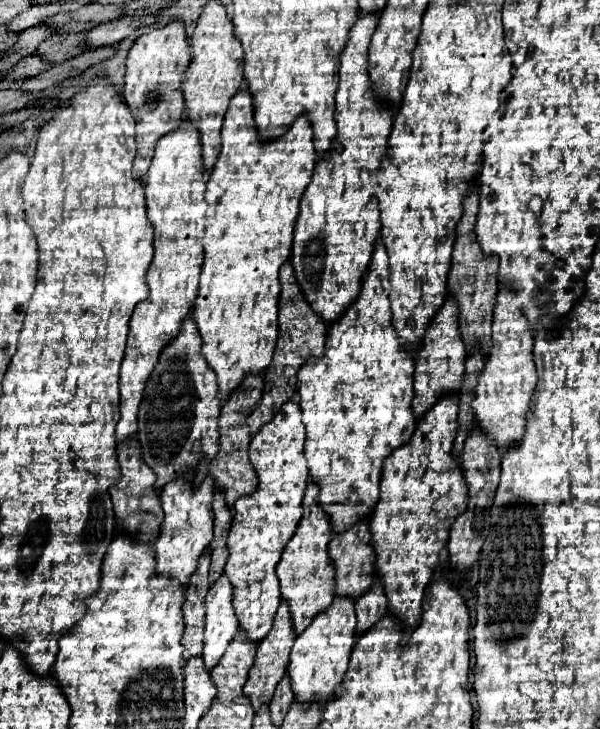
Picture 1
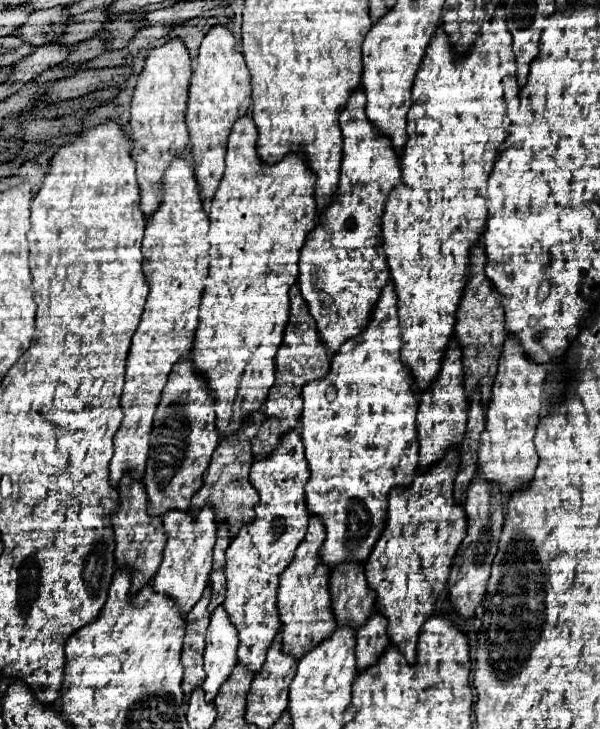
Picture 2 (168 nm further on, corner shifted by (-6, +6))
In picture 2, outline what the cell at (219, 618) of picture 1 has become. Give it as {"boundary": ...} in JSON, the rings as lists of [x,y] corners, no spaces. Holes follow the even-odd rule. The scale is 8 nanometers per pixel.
{"boundary":[[[218,605],[210,617],[206,633],[206,651],[204,651],[206,679],[202,683],[202,689],[208,701],[216,697],[220,685],[232,673],[232,667],[238,661],[236,651],[238,651],[236,627],[232,627],[224,605]]]}

